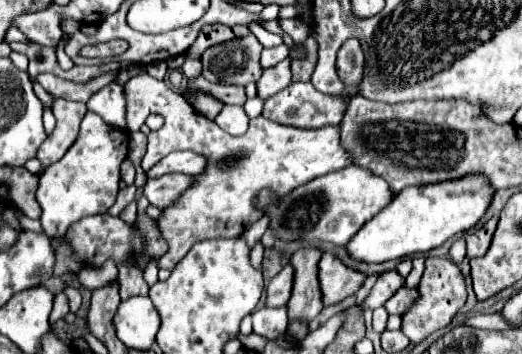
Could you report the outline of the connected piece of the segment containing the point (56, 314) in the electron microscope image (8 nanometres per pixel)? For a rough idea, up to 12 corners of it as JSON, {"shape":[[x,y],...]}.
{"shape":[[66,294],[54,298],[50,324],[62,320],[70,308]]}

